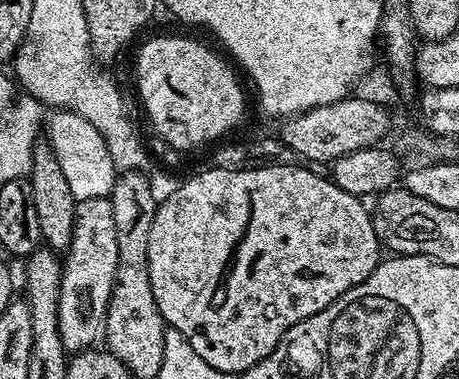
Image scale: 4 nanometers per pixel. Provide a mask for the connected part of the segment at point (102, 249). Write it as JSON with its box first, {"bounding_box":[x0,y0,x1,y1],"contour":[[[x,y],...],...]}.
{"bounding_box":[59,197,118,351],"contour":[[[95,197],[94,199],[82,199],[76,202],[76,222],[74,223],[74,235],[70,247],[66,251],[66,256],[62,261],[63,269],[61,271],[61,287],[60,287],[60,311],[59,326],[61,343],[68,351],[83,351],[97,344],[96,336],[101,336],[102,330],[105,328],[108,319],[108,304],[112,298],[112,289],[116,285],[116,272],[118,271],[118,231],[114,231],[114,207],[108,197]]]}

